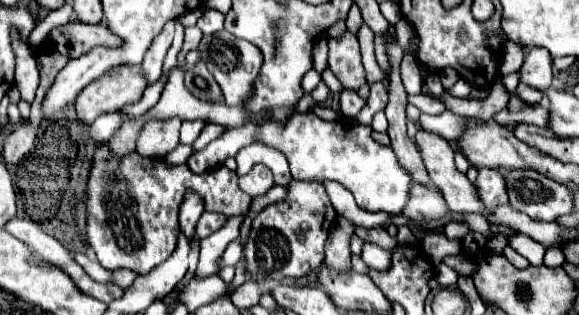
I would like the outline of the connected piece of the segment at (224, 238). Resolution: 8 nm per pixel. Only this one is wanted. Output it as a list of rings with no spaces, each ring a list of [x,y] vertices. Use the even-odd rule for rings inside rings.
[[[233,216],[229,224],[225,224],[221,230],[213,232],[209,238],[201,240],[201,256],[199,256],[199,266],[195,270],[195,278],[203,280],[207,276],[219,274],[221,272],[221,258],[229,242],[239,238],[239,226],[244,220],[244,216]]]

